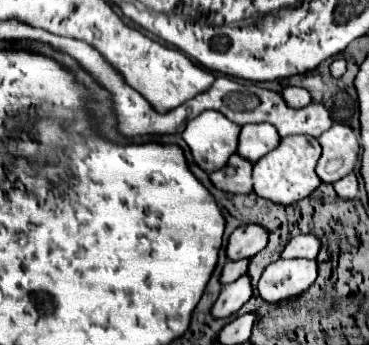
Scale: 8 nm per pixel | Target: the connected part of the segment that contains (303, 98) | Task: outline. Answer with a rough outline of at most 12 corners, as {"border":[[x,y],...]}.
{"border":[[286,86],[288,106],[302,108],[312,102],[310,92],[298,86]]}

